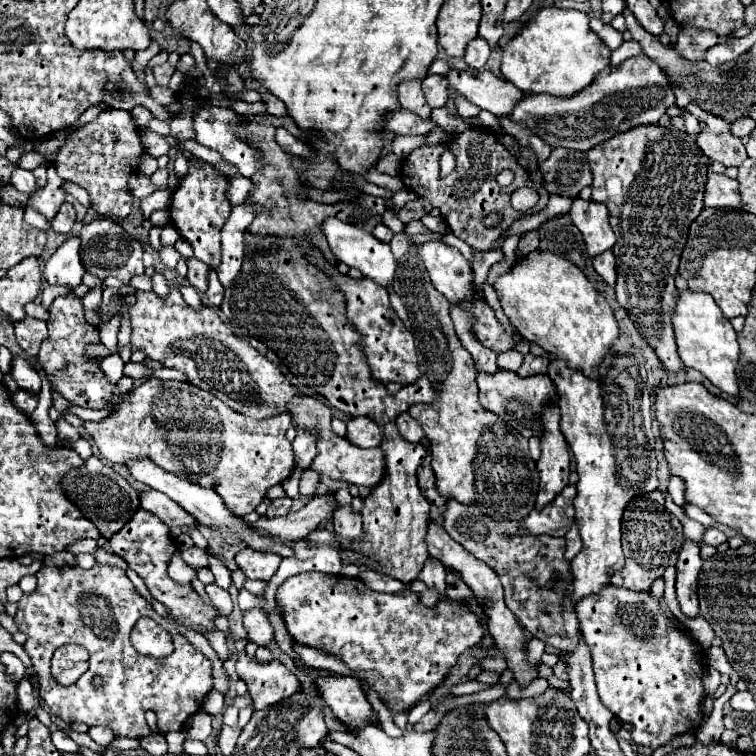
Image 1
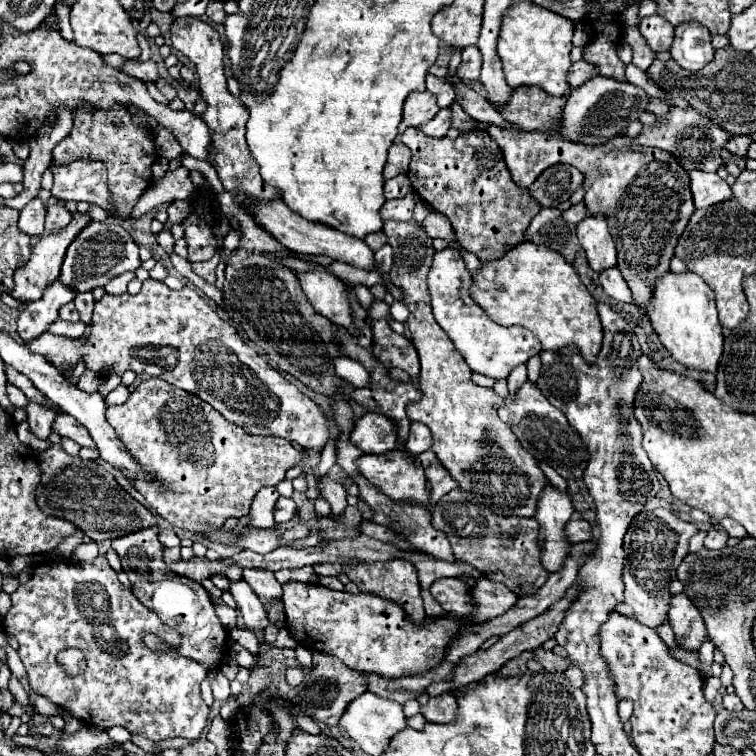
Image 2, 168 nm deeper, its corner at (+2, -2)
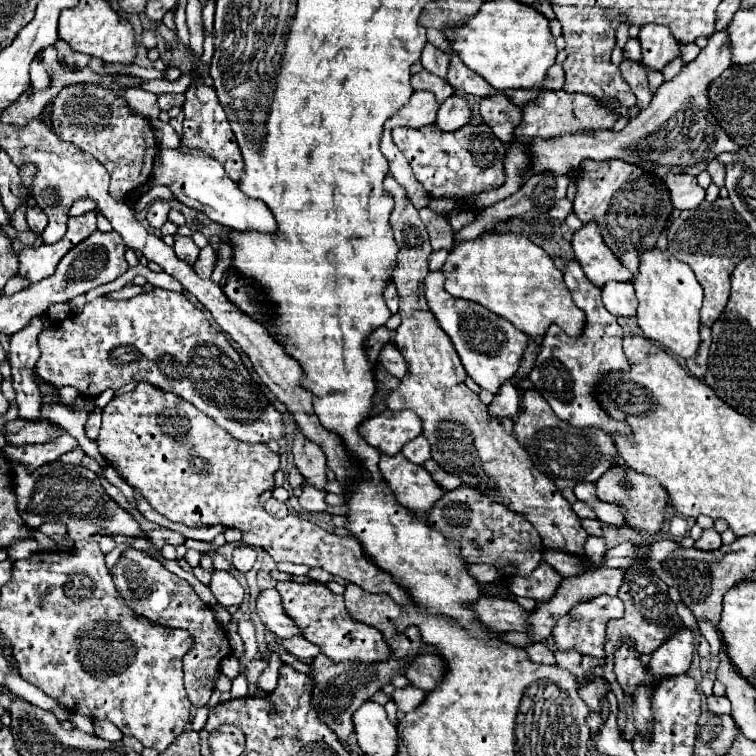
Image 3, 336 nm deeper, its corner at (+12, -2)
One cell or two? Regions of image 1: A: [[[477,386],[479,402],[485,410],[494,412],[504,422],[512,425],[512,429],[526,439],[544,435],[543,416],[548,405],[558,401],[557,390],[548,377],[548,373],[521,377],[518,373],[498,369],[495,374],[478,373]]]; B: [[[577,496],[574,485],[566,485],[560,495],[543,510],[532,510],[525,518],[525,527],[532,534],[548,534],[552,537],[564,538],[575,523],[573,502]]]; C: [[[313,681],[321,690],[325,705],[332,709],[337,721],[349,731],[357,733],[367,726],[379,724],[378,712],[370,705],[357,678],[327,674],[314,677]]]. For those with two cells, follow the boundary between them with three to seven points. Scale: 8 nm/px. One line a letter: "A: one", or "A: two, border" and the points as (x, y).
A: one
B: one
C: one

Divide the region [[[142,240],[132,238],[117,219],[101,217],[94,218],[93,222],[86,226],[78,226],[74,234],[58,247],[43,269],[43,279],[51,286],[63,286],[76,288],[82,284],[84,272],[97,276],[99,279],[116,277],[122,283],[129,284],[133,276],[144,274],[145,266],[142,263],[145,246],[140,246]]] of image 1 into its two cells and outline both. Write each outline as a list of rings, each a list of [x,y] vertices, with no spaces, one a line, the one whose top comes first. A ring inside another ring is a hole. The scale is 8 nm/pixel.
[[[107,217],[94,218],[90,224],[78,226],[74,230],[74,234],[80,243],[80,260],[84,265],[85,272],[89,272],[99,279],[116,277],[127,285],[133,276],[144,274],[145,266],[142,263],[142,254],[146,251],[146,248],[145,246],[140,246],[140,243],[143,243],[142,240],[132,238],[118,224],[117,219]]]
[[[75,234],[58,247],[43,269],[43,279],[51,286],[76,288],[82,284],[85,268],[80,260],[80,243]]]

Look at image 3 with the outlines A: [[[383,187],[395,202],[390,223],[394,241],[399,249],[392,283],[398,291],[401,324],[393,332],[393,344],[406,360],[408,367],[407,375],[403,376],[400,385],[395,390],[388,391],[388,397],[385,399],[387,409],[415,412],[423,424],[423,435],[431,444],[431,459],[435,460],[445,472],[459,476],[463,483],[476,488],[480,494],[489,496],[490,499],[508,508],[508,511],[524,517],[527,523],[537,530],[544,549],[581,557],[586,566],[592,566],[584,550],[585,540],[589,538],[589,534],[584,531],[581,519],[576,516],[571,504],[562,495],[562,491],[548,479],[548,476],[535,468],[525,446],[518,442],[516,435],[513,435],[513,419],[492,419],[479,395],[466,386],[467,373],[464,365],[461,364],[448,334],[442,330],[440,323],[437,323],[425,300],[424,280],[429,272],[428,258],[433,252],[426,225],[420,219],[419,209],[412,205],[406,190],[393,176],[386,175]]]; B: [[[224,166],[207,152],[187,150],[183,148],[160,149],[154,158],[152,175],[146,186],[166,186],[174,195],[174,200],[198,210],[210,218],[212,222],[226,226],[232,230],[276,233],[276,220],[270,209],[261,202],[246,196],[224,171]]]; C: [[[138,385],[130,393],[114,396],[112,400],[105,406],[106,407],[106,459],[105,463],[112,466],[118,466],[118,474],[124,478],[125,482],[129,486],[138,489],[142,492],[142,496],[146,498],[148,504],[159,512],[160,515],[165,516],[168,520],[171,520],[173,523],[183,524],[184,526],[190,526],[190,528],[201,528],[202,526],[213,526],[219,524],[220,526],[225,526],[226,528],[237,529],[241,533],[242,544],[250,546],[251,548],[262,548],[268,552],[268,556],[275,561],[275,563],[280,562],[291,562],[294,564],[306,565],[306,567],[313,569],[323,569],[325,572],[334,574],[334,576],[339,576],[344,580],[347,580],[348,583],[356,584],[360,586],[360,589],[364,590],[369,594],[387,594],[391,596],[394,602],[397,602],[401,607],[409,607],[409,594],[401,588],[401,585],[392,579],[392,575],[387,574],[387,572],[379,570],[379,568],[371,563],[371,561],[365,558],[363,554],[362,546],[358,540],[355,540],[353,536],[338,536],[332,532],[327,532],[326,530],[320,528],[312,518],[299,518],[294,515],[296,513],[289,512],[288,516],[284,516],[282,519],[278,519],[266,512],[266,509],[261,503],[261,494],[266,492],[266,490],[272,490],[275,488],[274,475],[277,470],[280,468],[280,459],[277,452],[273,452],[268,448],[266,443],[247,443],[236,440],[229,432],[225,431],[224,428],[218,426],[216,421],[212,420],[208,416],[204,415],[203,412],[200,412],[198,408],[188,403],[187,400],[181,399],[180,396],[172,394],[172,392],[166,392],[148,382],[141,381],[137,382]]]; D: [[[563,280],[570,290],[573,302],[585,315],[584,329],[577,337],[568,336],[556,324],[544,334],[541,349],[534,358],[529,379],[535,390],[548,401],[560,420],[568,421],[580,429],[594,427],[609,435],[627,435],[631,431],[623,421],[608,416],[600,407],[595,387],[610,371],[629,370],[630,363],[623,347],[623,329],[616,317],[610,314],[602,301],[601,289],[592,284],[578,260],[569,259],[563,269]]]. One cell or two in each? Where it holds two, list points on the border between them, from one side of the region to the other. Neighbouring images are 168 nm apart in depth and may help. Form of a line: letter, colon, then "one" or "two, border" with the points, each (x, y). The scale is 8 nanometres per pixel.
A: one
B: one
C: one
D: one

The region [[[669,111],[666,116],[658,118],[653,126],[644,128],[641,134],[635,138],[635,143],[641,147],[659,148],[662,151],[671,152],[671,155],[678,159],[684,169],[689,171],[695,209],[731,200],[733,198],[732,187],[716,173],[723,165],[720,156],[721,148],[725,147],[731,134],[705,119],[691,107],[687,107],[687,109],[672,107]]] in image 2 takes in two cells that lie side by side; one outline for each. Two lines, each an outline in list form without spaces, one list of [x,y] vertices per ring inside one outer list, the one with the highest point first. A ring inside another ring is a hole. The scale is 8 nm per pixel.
[[[672,107],[669,111],[666,116],[658,118],[653,126],[644,128],[641,134],[635,138],[635,143],[641,147],[659,148],[662,151],[671,152],[671,155],[678,159],[685,170],[716,173],[723,165],[720,156],[721,148],[725,147],[731,134],[705,119],[691,107],[687,107],[687,109]]]
[[[691,170],[689,176],[695,209],[710,207],[733,198],[732,187],[717,173]]]

